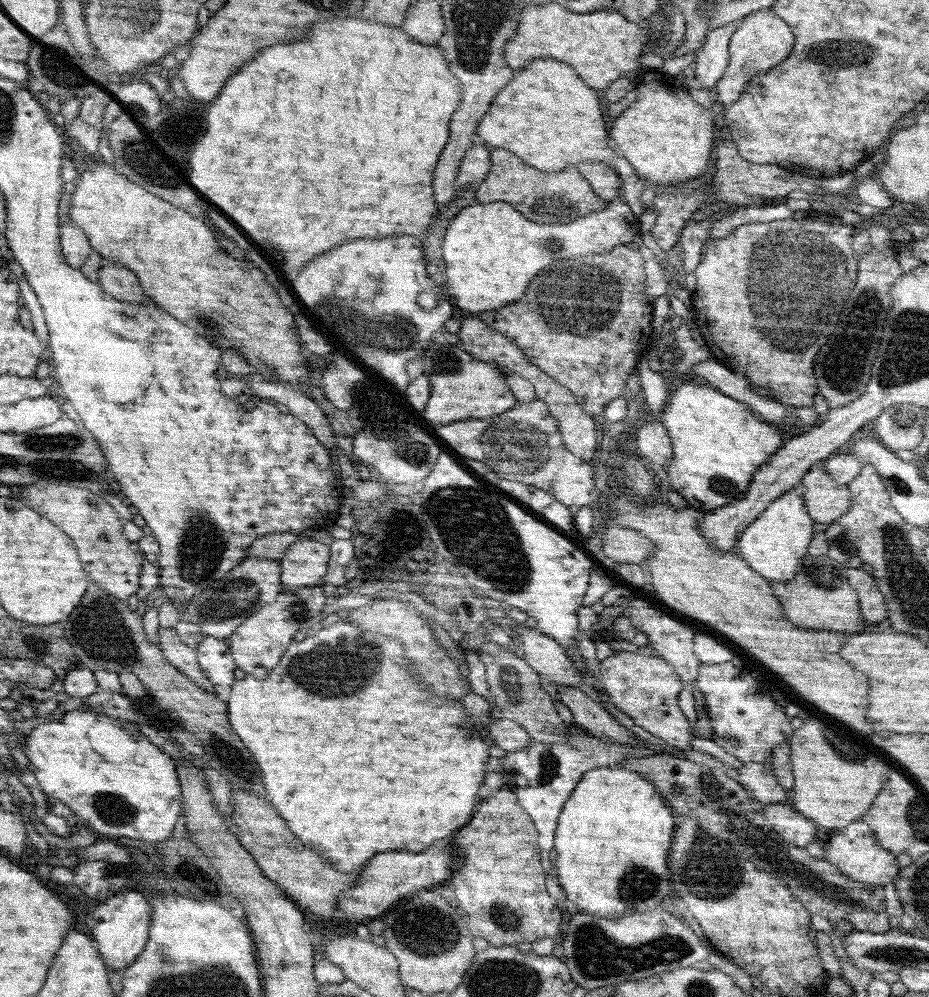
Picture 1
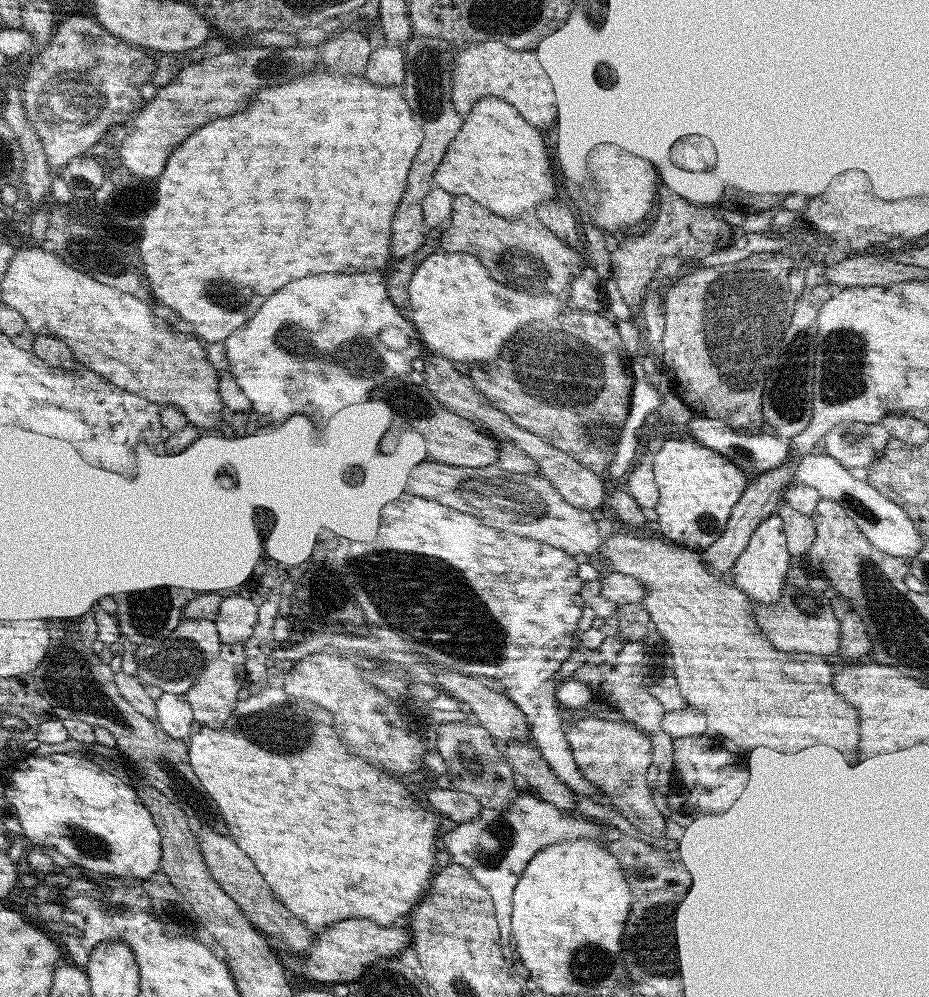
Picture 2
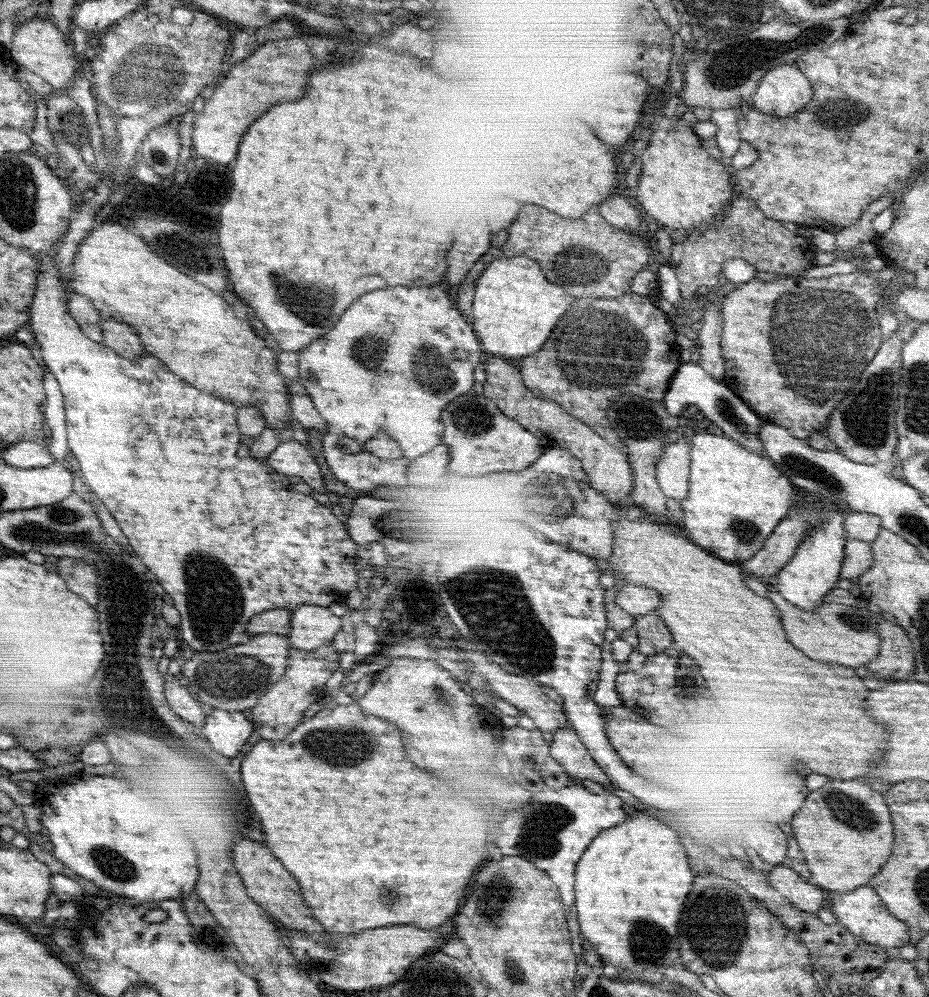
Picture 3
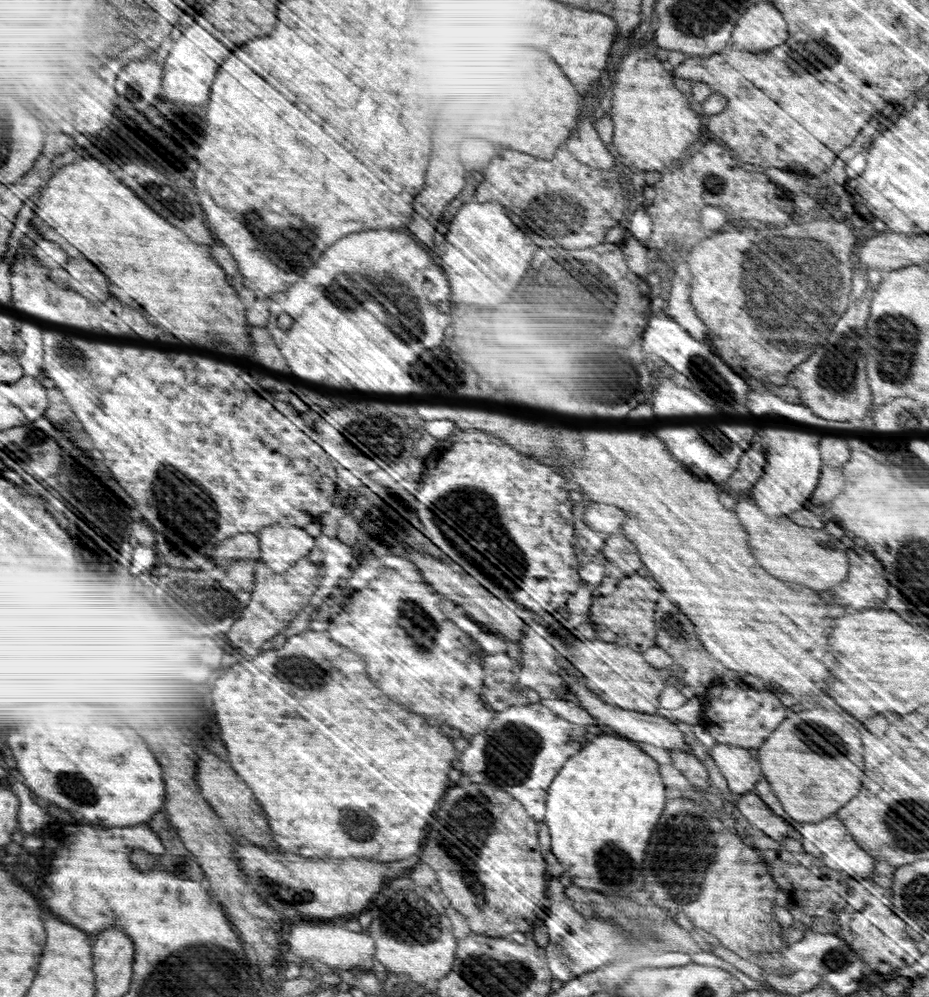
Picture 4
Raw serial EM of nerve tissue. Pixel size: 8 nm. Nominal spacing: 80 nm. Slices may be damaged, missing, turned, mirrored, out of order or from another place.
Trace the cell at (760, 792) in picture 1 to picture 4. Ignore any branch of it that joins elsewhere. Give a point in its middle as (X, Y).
(743, 771)

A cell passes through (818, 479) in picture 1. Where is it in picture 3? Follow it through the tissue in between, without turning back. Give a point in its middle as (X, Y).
(859, 556)

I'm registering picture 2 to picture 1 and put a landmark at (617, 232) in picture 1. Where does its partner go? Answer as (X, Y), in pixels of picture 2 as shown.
(591, 300)

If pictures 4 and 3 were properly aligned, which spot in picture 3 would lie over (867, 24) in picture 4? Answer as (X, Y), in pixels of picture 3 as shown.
(890, 81)

